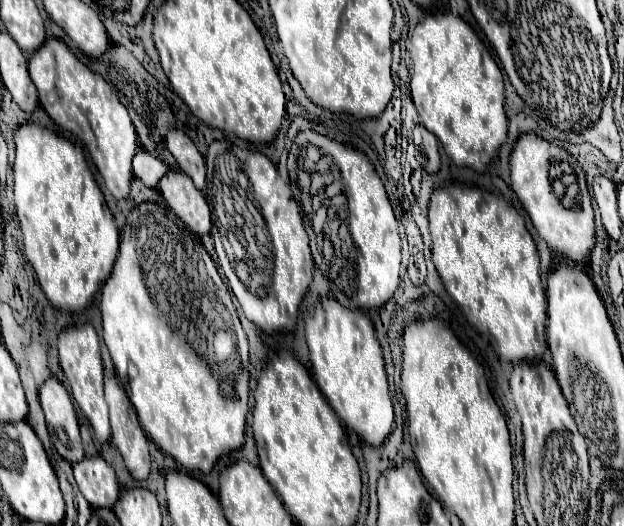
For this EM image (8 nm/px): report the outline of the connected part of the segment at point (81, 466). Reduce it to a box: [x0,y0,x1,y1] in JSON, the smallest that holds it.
[72,456,120,508]

